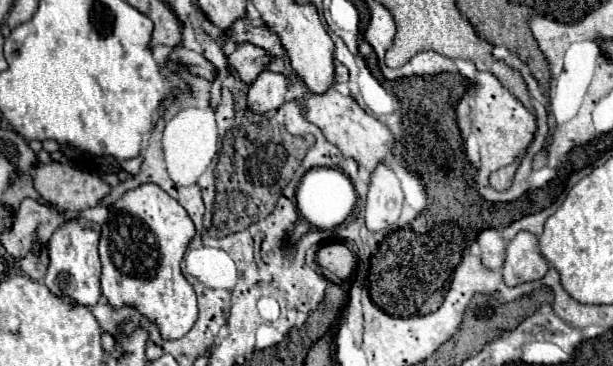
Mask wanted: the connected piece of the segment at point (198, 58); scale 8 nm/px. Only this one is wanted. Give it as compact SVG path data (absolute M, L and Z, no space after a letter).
M180 46L180 48L174 48L170 52L170 58L186 64L192 74L198 74L198 76L202 76L206 80L214 80L216 78L216 68L198 52L192 52L192 50Z

